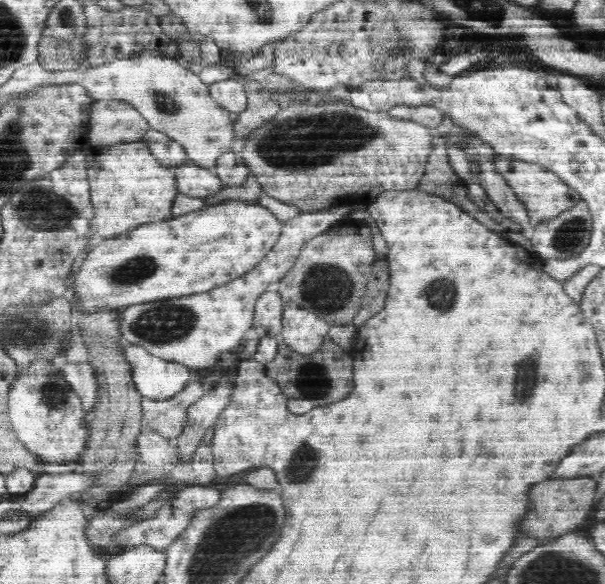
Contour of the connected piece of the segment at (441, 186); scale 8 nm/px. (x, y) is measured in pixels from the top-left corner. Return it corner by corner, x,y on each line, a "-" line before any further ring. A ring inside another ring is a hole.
434,134
433,137
435,139
430,144
431,152
426,167
427,171
425,171
423,179
418,184
419,187
456,203
465,212
477,217
481,224
489,226
492,223
490,216
483,214
469,199
467,192
465,192
465,186
463,186
464,181
457,176
455,169
449,164
446,136

